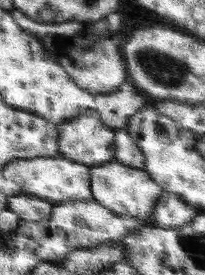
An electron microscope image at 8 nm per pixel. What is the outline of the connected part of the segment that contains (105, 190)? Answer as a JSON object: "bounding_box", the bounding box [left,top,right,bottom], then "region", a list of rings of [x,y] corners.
{"bounding_box":[91,160,164,227],"region":[[[113,160],[112,162],[96,165],[91,167],[92,200],[100,203],[106,209],[110,209],[113,213],[132,218],[138,217],[142,219],[142,226],[153,227],[151,215],[156,201],[163,195],[164,191],[156,181],[153,181],[149,174],[138,168],[132,168],[120,164]]]}

